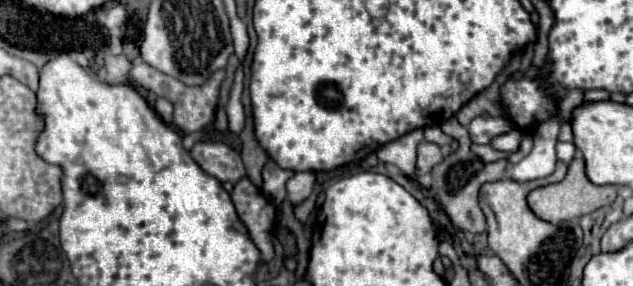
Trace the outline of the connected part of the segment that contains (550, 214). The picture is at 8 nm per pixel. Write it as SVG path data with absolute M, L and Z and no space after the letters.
M578 155L570 167L568 167L568 175L564 181L560 183L552 183L552 185L546 185L546 187L538 187L534 189L530 195L528 195L528 207L532 209L532 213L548 223L560 223L560 221L566 221L566 219L576 219L576 217L582 217L586 213L592 213L604 205L610 205L614 203L616 199L616 185L594 185L588 177L586 177L586 171L584 171L584 163L582 163L582 157Z

